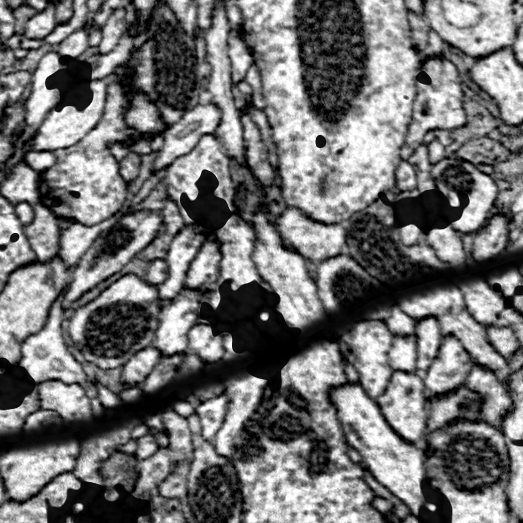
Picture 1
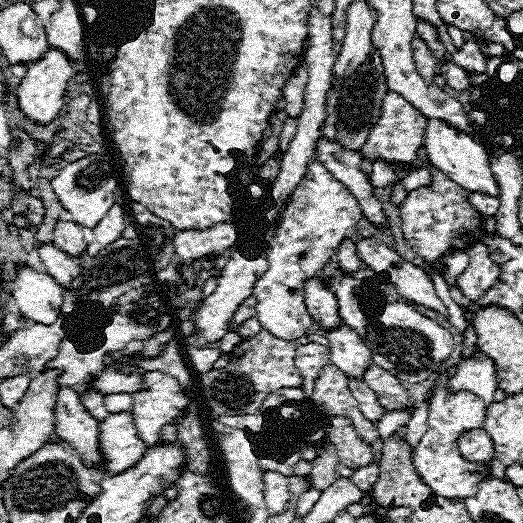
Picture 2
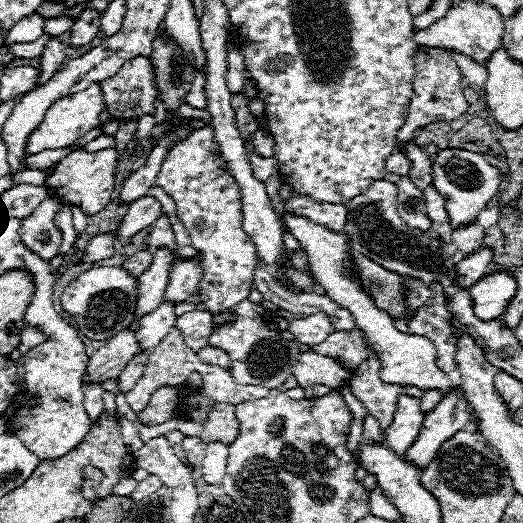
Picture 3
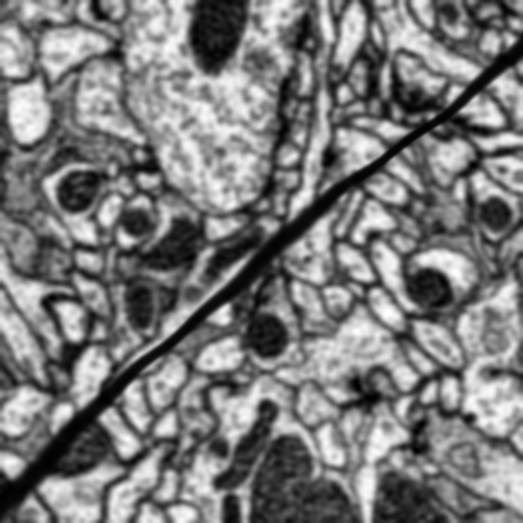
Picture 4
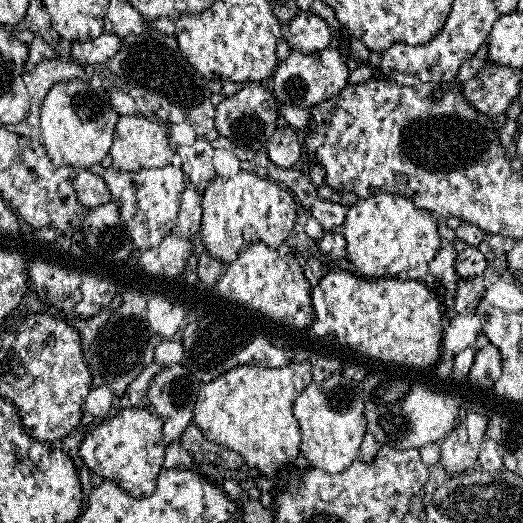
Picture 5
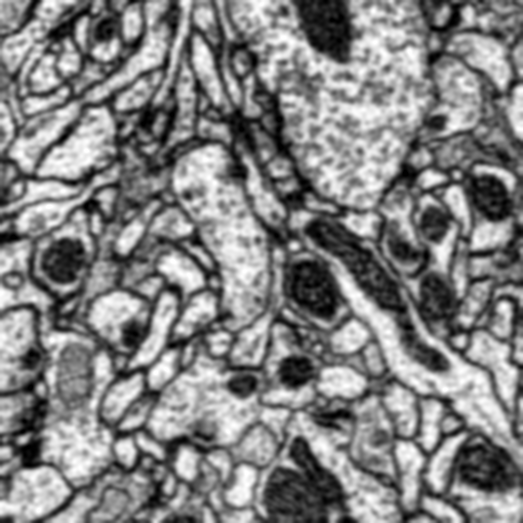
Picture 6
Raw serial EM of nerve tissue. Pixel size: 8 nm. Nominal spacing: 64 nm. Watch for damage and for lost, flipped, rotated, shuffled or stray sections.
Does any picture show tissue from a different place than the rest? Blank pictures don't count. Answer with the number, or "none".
5

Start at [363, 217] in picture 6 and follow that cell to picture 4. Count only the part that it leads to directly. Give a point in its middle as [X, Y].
[216, 229]

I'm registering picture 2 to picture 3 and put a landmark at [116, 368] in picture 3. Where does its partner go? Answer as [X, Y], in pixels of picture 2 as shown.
[390, 410]

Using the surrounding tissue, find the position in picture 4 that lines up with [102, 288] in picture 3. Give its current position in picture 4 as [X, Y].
[437, 264]

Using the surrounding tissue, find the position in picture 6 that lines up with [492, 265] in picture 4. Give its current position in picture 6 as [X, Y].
[71, 306]

